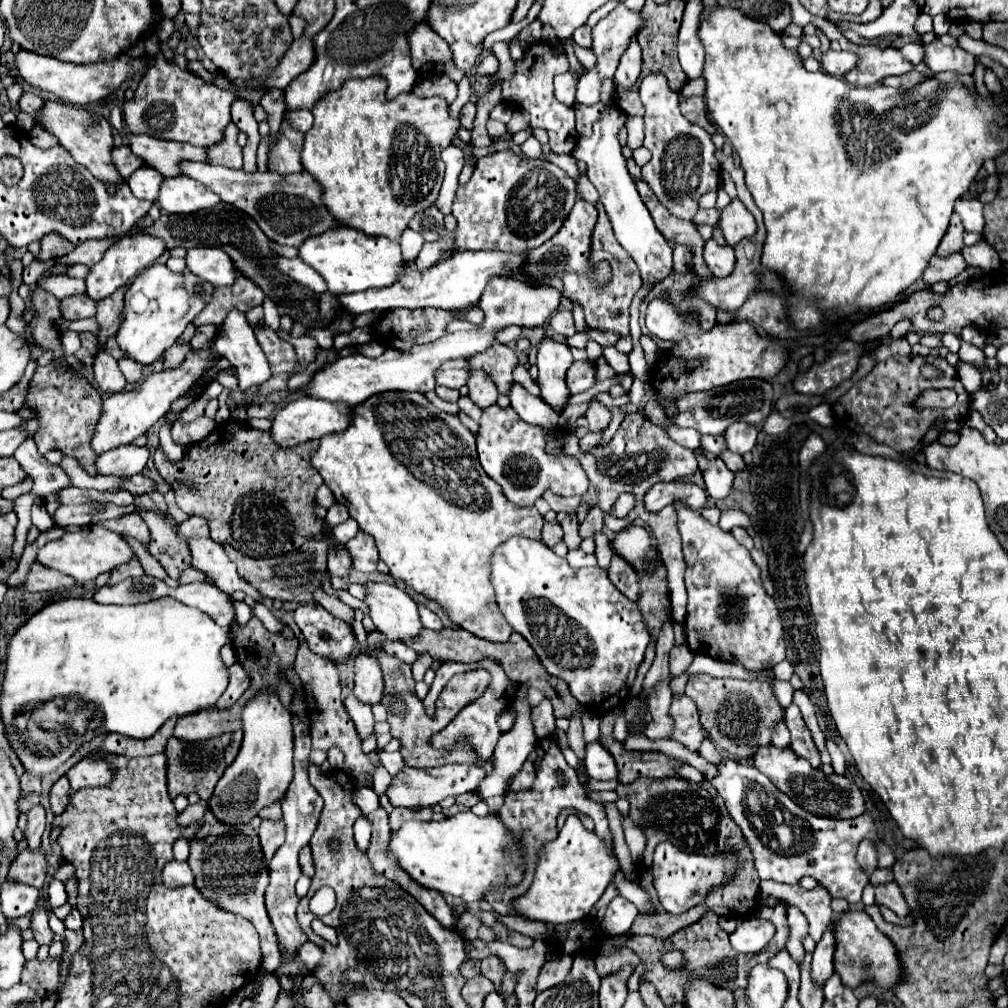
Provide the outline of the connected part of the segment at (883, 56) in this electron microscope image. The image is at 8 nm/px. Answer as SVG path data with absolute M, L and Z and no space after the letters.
M836 41L836 45L842 45L842 49L848 49L848 51L852 49L860 57L856 69L844 75L846 83L852 87L872 87L884 77L904 75L914 69L914 65L900 53L900 49L894 49L894 47L888 47L882 51L878 47L858 47L858 45L852 45L850 41Z

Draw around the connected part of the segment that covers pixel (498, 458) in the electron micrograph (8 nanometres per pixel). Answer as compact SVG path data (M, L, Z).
M490 405L482 411L480 429L476 433L476 447L484 471L502 487L508 501L512 501L516 507L532 507L534 501L548 489L562 497L582 497L588 489L588 479L580 463L574 457L548 457L544 451L542 427L520 421L512 407L502 409L498 405Z

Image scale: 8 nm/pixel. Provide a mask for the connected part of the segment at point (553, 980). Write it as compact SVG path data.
M558 955L552 959L552 963L546 961L546 965L542 967L542 971L538 975L536 987L534 987L536 993L560 985L566 979L566 975L570 973L570 969L572 969L572 955Z

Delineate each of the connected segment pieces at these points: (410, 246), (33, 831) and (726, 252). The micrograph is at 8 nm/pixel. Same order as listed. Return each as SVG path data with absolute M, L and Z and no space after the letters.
M406 229L402 233L402 237L400 237L400 247L402 247L402 253L404 253L406 259L414 259L420 253L422 245L424 245L422 235L420 233L414 233L412 229Z
M36 805L30 809L30 813L26 813L28 821L24 827L24 839L28 843L28 849L38 849L40 841L42 841L42 833L44 833L44 825L46 825L46 813L42 809L42 805Z
M714 239L706 241L704 259L716 277L728 277L736 265L734 249L728 245L718 245Z

